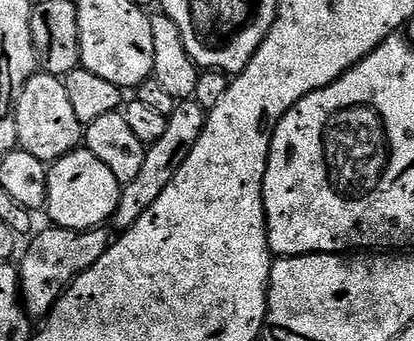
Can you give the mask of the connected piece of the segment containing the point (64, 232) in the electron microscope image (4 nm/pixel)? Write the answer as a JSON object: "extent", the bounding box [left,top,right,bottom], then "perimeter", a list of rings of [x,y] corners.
{"extent":[18,225,112,317],"perimeter":[[[46,225],[42,232],[39,230],[29,240],[30,248],[27,249],[26,256],[18,267],[22,306],[26,308],[27,315],[31,317],[49,315],[50,310],[58,304],[60,296],[74,282],[74,278],[92,265],[96,265],[100,257],[104,257],[112,242],[111,232],[106,230],[105,226],[91,227],[89,231],[73,231],[67,227]]]}

